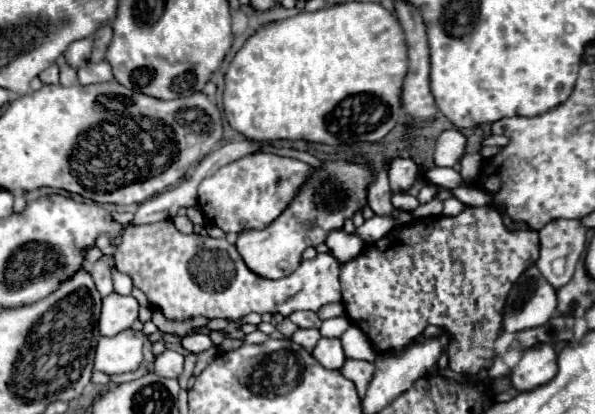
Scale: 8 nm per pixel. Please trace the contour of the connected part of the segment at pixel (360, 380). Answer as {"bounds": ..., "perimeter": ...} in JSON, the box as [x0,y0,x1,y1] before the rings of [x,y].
{"bounds":[341,360,375,398],"perimeter":[[[347,360],[343,364],[343,368],[341,368],[341,374],[355,384],[359,396],[363,398],[369,382],[373,380],[375,364],[373,362],[367,362],[367,360]]]}

